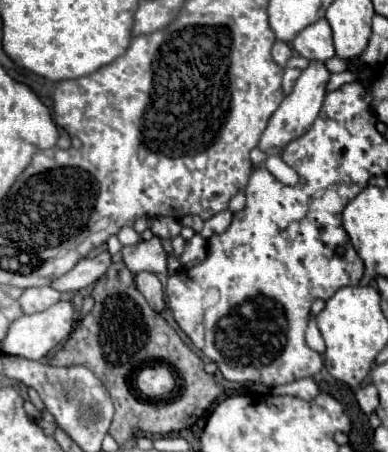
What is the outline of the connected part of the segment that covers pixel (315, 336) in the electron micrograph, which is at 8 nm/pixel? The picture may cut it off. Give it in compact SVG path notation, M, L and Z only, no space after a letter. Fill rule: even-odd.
M311 315L311 319L309 319L309 327L307 327L307 345L309 345L313 351L321 353L321 355L325 353L325 341L323 341L319 329L317 329L317 323L315 323L315 317L313 317L313 315Z

